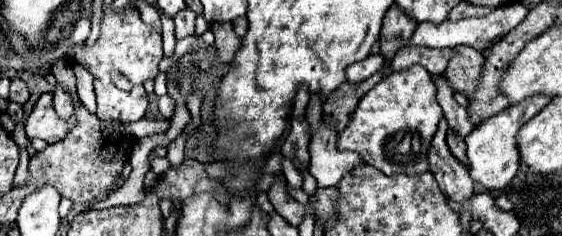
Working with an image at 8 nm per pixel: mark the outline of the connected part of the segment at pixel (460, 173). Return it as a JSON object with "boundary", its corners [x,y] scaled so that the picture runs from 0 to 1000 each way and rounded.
{"boundary":[[[786,504],[769,589],[769,631],[762,665],[765,725],[779,767],[786,818],[801,835],[808,860],[826,869],[843,835],[843,767],[836,758],[829,708],[822,708],[815,674],[801,648],[794,614],[794,564],[797,564],[797,530],[794,530],[794,504]]]}

